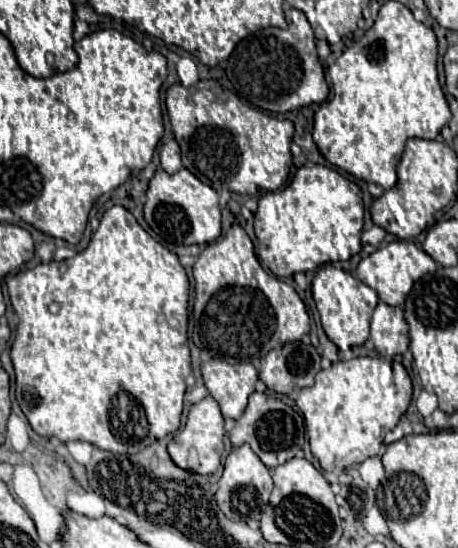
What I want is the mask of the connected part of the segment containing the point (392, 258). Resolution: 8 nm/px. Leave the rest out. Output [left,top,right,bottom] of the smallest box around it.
[356,240,436,307]

